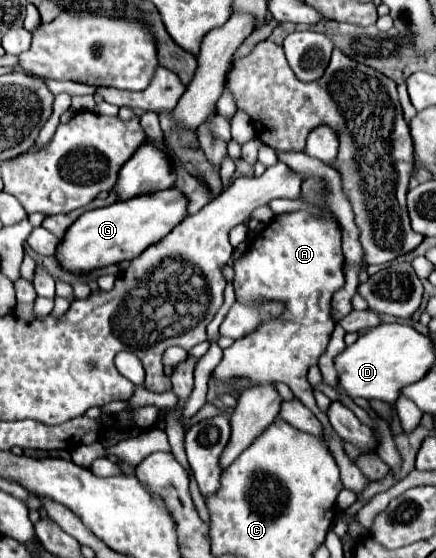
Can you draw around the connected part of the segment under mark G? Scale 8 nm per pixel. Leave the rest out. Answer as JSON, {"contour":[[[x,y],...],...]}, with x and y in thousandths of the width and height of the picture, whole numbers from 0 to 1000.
{"contour":[[[385,337],[195,380],[151,412],[128,444],[128,466],[161,491],[202,491],[225,480],[303,466],[417,398],[427,366],[427,355],[404,337]]]}

